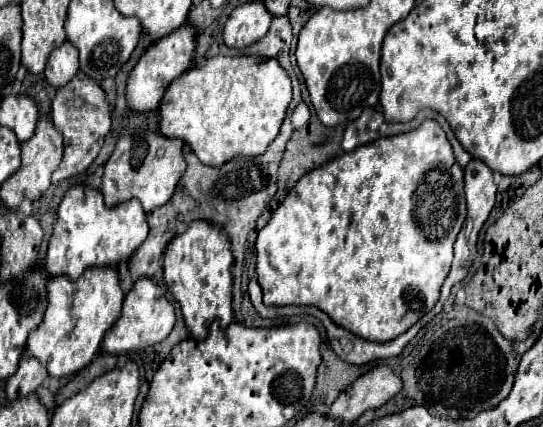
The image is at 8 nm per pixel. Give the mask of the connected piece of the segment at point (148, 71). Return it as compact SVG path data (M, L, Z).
M181 26L173 34L151 44L143 52L143 56L139 58L139 62L133 66L133 70L129 74L129 80L127 80L127 104L129 104L129 108L133 112L157 110L167 86L191 68L193 50L195 50L195 30L191 26Z

